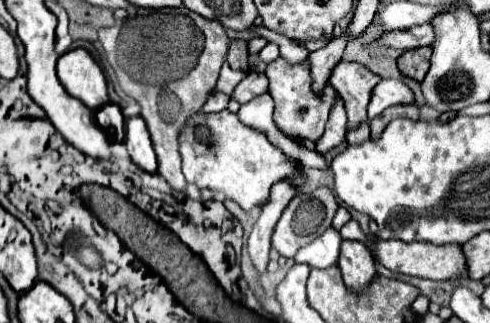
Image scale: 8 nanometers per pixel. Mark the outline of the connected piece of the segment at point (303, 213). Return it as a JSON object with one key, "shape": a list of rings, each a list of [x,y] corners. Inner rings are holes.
{"shape":[[[318,187],[314,189],[312,193],[298,193],[290,205],[284,209],[276,229],[274,229],[274,235],[272,235],[272,247],[284,255],[284,257],[294,257],[296,251],[304,245],[308,245],[310,241],[314,241],[316,237],[320,237],[330,225],[332,225],[332,219],[334,219],[334,213],[338,209],[338,203],[336,203],[336,197],[332,195],[332,191],[328,187]]]}

